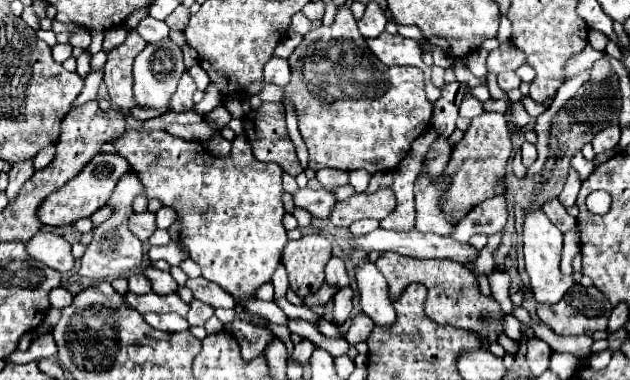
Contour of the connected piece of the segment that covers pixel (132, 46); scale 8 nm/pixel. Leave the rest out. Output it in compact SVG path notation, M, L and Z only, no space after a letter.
M130 29L126 41L108 53L108 61L104 67L104 83L108 87L110 101L120 109L128 111L140 107L132 95L132 63L146 45L138 31Z

